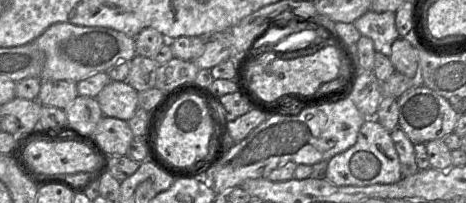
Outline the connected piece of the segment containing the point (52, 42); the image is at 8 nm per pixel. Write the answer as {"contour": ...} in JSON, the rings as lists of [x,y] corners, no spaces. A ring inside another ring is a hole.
{"contour":[[[66,22],[51,25],[33,42],[44,52],[42,80],[80,80],[100,72],[107,72],[120,62],[130,62],[136,56],[135,37],[123,32],[98,26],[79,26]]]}

